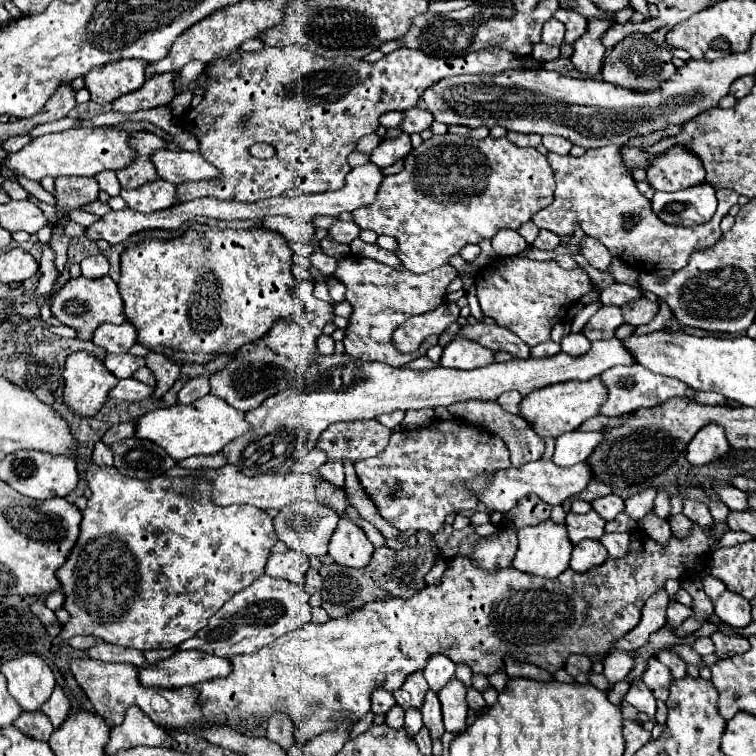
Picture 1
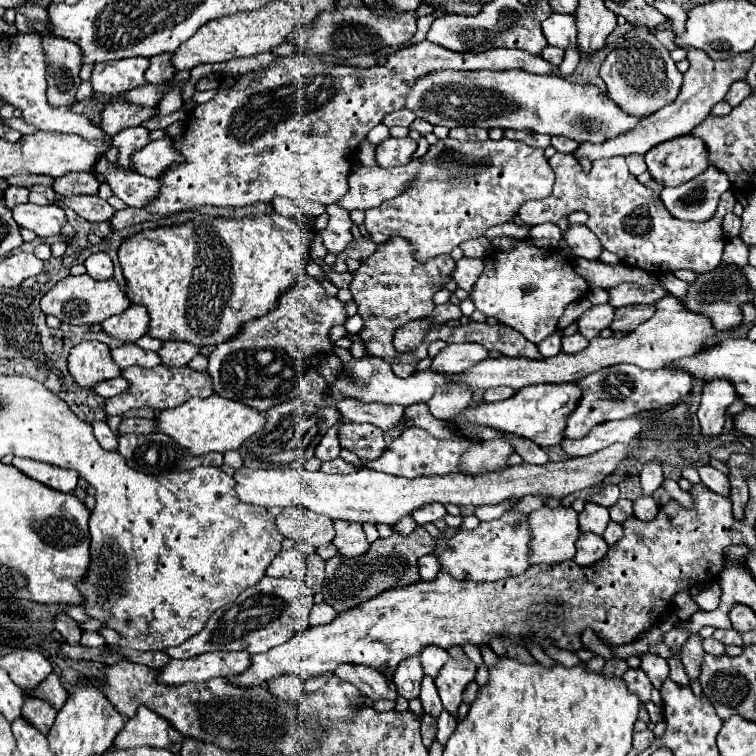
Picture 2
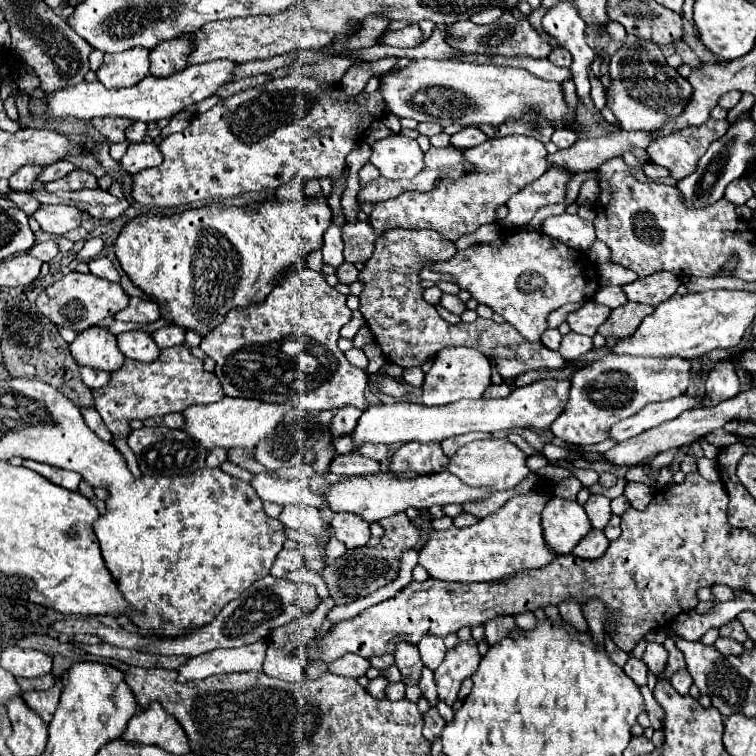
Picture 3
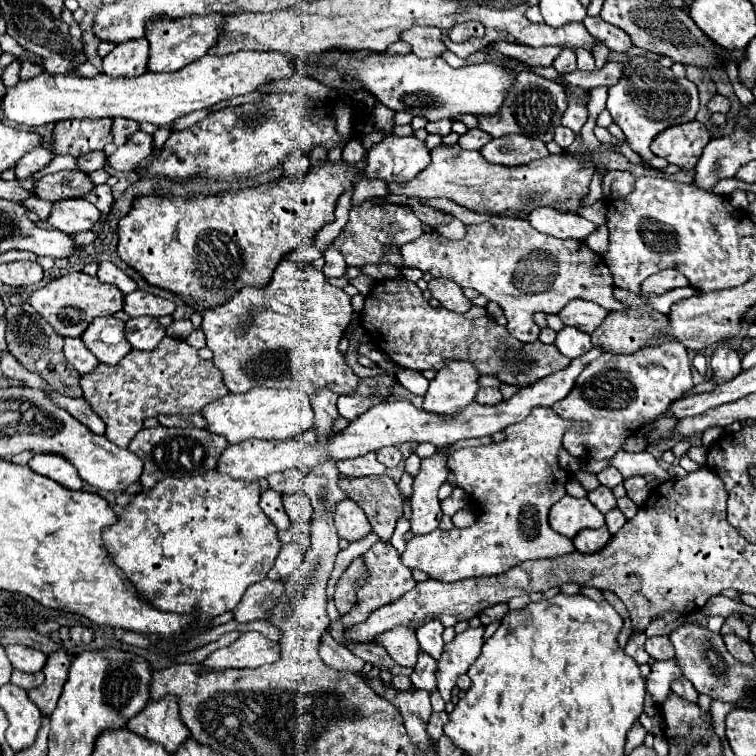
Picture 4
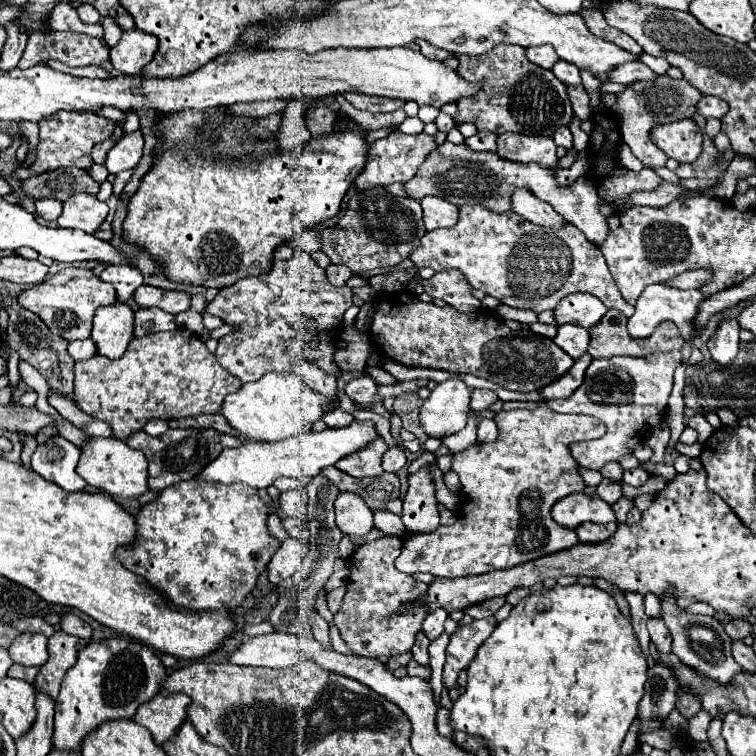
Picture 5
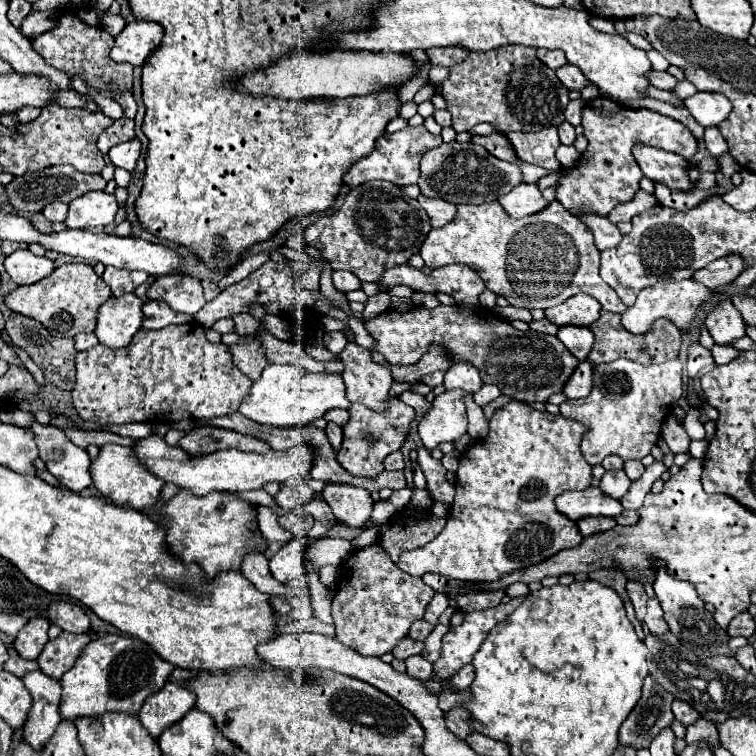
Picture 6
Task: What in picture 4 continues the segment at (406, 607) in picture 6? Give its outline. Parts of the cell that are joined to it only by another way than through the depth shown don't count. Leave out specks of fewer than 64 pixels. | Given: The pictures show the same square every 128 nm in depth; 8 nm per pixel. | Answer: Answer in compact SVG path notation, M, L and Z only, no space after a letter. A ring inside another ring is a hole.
M376 542L364 556L364 566L366 566L366 580L358 586L358 598L356 598L356 604L354 608L344 614L340 618L340 622L344 624L344 628L352 628L354 624L360 624L364 622L376 608L382 608L386 604L392 604L394 600L398 600L404 592L412 590L416 586L412 574L410 574L410 568L406 568L402 562L400 562L400 556L396 552L396 548L392 546L392 542ZM392 628L380 636L380 640L374 640L376 644L384 646L390 654L390 658L400 664L400 666L414 666L416 656L420 652L418 640L416 640L416 630L414 628Z

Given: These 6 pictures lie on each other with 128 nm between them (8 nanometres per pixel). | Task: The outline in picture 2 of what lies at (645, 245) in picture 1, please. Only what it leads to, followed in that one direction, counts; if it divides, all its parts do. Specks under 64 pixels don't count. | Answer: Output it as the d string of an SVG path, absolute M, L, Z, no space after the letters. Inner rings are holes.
M554 154L550 158L550 166L556 174L556 182L554 182L554 190L548 198L544 200L528 200L520 206L518 218L526 224L544 224L544 222L554 222L558 224L558 220L562 216L568 216L576 210L584 210L588 212L588 228L600 238L602 246L610 252L614 252L618 258L622 258L628 266L634 268L642 268L650 274L666 274L666 272L676 272L676 270L694 270L694 272L712 272L722 258L722 250L726 244L726 236L722 232L722 220L726 214L732 212L736 198L732 194L732 190L724 192L724 196L720 198L718 210L716 214L706 220L706 222L686 222L686 220L676 220L668 208L664 208L664 204L660 204L660 196L654 194L648 186L642 186L634 174L628 172L628 166L624 162L624 156L614 156L614 158L604 158L604 160L596 160L592 162L592 170L586 174L582 170L582 166L578 164L578 160L572 154Z

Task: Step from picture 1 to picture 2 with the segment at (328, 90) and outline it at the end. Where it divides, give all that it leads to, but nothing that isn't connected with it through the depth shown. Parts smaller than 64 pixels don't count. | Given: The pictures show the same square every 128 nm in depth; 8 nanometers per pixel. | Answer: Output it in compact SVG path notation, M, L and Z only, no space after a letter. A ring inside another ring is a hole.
M422 40L410 48L398 50L388 56L386 64L378 64L368 70L354 66L324 64L304 52L280 58L268 68L244 74L232 88L220 90L210 102L200 104L182 136L182 140L172 140L174 148L184 156L184 162L172 164L164 176L160 176L160 196L148 204L148 212L162 216L190 210L194 206L248 206L254 202L272 202L276 196L288 196L292 200L316 200L322 204L338 202L344 192L348 192L350 156L356 154L360 142L366 134L384 120L386 114L400 110L404 106L404 96L408 86L422 74L436 70L526 70L532 74L554 74L554 66L542 56L510 50L492 48L488 52L452 52L440 48L430 40Z

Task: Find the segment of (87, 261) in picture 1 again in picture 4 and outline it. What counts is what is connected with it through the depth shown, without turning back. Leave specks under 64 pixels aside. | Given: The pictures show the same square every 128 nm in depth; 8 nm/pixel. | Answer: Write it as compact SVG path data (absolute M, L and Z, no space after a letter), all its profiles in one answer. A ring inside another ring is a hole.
M102 262L100 268L98 268L98 274L96 274L96 276L98 276L100 282L118 286L118 288L122 290L122 294L130 294L130 292L138 290L136 282L134 282L124 270L120 270L120 268L118 268L116 264L112 264L112 262Z

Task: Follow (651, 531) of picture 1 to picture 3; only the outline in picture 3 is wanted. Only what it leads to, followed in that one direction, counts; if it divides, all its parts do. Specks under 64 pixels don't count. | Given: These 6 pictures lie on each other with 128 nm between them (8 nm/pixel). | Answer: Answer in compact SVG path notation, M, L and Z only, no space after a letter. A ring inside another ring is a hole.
M628 482L626 490L624 490L624 496L628 498L632 508L644 510L650 504L650 500L652 500L654 490L650 486L646 486L646 484L640 484L640 482Z

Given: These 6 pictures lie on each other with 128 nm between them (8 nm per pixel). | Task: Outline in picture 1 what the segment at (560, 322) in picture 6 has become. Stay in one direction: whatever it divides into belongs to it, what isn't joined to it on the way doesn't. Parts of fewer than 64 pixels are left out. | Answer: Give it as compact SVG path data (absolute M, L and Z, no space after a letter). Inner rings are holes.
M600 306L598 312L584 326L582 334L590 342L602 340L602 338L612 338L614 336L614 330L620 324L624 324L624 320L622 320L622 312L620 312L618 306Z

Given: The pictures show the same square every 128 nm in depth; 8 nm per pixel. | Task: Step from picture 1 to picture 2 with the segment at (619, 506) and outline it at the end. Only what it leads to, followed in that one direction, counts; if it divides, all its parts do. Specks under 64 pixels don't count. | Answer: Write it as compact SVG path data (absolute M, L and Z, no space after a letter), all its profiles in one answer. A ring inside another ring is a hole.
M606 484L594 498L590 498L590 502L596 502L596 504L604 504L606 508L614 506L618 500L618 486L616 484Z

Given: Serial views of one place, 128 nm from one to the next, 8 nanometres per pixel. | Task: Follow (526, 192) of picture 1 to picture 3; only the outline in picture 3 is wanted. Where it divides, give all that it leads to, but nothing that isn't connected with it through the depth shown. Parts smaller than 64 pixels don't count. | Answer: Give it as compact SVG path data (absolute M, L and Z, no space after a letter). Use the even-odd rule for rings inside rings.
M506 136L506 138L490 138L480 146L464 150L466 158L476 166L472 174L462 178L462 184L442 180L432 192L406 192L404 196L392 198L388 202L376 204L370 214L370 222L376 230L384 232L388 228L432 228L438 230L444 238L456 242L458 236L466 232L474 232L482 224L496 222L494 212L498 206L506 204L506 200L540 178L546 172L544 156L548 154L544 144L532 140L528 136Z

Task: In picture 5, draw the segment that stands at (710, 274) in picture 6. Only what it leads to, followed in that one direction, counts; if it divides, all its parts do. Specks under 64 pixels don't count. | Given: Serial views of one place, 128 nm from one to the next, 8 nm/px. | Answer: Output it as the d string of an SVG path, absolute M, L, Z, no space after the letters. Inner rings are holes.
M698 268L698 270L690 270L690 272L684 272L684 274L676 276L668 284L676 286L676 288L682 288L682 290L688 290L688 288L702 288L702 284L708 284L708 280L712 280L712 270Z

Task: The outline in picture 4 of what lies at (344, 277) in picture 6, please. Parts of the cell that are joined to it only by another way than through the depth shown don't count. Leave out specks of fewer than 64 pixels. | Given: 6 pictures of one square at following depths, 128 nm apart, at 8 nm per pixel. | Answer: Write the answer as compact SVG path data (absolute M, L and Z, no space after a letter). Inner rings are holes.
M334 246L326 248L324 260L326 260L326 266L322 268L322 272L324 272L326 278L342 278L346 274L346 262Z

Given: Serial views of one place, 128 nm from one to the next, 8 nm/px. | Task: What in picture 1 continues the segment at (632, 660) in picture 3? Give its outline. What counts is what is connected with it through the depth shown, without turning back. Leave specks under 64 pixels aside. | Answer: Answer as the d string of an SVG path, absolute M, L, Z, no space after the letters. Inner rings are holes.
M636 678L630 682L630 690L624 696L628 704L632 704L638 712L646 712L648 716L654 716L656 712L656 698L650 692L650 688L642 682L642 678Z

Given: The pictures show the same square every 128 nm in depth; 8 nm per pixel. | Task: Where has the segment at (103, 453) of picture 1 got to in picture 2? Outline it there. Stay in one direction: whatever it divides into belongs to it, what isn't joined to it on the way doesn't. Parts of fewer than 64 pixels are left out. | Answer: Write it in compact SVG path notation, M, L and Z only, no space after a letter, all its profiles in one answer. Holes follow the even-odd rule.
M96 420L96 424L92 424L92 428L94 428L94 436L96 436L96 440L100 442L102 448L116 450L118 438L112 434L112 430L108 428L108 424L104 420Z

